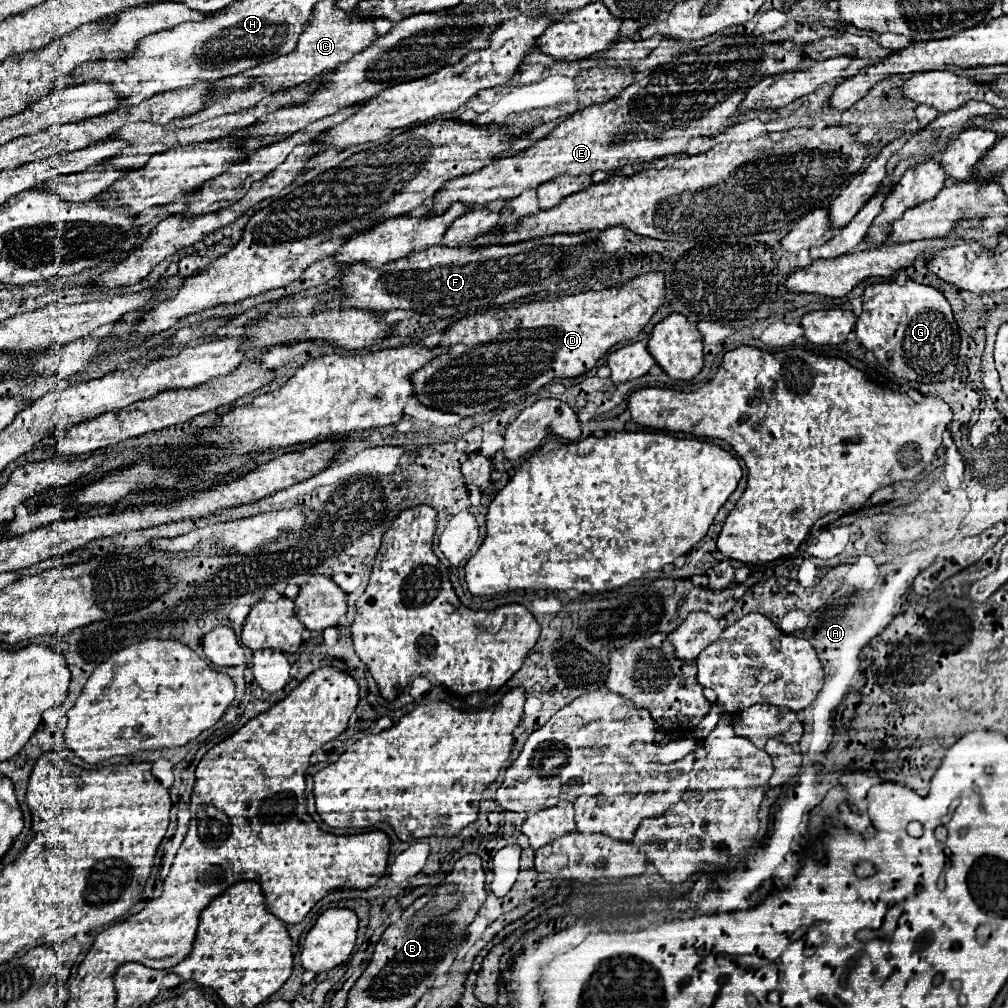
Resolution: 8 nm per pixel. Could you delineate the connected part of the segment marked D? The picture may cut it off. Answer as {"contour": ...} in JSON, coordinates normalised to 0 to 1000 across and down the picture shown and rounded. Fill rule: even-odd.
{"contour":[[[650,268],[630,274],[618,284],[606,284],[594,290],[582,288],[568,294],[557,294],[551,298],[529,298],[513,306],[483,308],[479,312],[463,313],[443,325],[438,343],[445,343],[443,351],[434,353],[424,363],[408,373],[412,393],[418,401],[436,407],[469,413],[473,409],[485,409],[507,399],[521,395],[525,389],[533,389],[549,375],[568,375],[586,367],[592,357],[610,341],[628,337],[646,313],[660,300],[660,272]]]}

